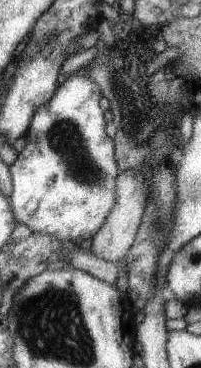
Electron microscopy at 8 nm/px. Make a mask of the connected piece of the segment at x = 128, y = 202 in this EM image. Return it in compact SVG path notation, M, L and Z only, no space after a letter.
M121 172L116 181L116 202L103 227L94 235L88 244L90 252L100 260L119 265L129 253L142 222L148 189L144 174Z

